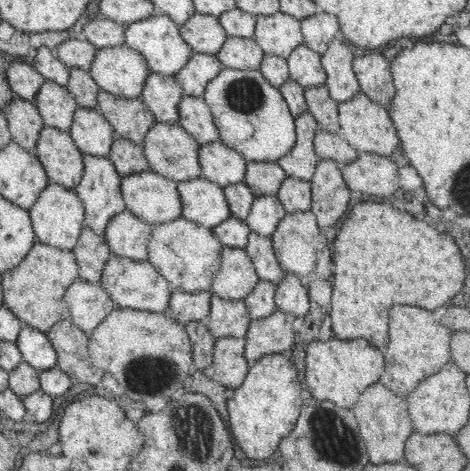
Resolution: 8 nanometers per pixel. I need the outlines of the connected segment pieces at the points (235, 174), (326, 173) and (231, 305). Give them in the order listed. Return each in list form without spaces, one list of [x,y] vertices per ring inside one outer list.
[[[221,141],[200,144],[198,161],[204,178],[221,187],[244,183],[247,160]]]
[[[320,159],[309,183],[310,191],[312,191],[311,210],[317,216],[318,225],[333,228],[338,220],[346,214],[348,202],[350,202],[350,189],[342,177],[341,166],[336,161]]]
[[[212,294],[210,314],[205,319],[210,333],[216,338],[234,337],[244,339],[248,326],[252,321],[245,302],[240,300],[224,300]]]

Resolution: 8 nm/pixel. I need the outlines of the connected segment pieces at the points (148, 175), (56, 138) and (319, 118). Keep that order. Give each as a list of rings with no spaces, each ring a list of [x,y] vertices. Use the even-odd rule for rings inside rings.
[[[152,170],[130,174],[121,177],[120,180],[120,191],[122,191],[126,208],[138,219],[152,225],[165,224],[182,217],[182,201],[180,201],[180,193],[178,193],[176,186],[176,181]]]
[[[44,126],[38,136],[35,154],[42,161],[51,184],[74,189],[84,174],[83,153],[69,131]]]
[[[325,85],[304,89],[309,112],[323,130],[338,133],[338,102],[330,96]]]

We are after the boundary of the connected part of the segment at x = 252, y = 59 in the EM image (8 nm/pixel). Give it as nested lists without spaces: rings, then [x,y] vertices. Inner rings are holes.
[[[227,36],[216,57],[226,68],[259,70],[264,54],[262,47],[253,38]]]

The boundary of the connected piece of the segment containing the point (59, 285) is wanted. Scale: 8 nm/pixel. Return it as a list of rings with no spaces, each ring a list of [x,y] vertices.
[[[39,241],[32,244],[30,252],[22,262],[1,273],[4,307],[8,307],[21,320],[30,326],[48,332],[54,324],[69,317],[68,305],[64,302],[66,289],[80,279],[78,263],[72,251],[62,250]]]

